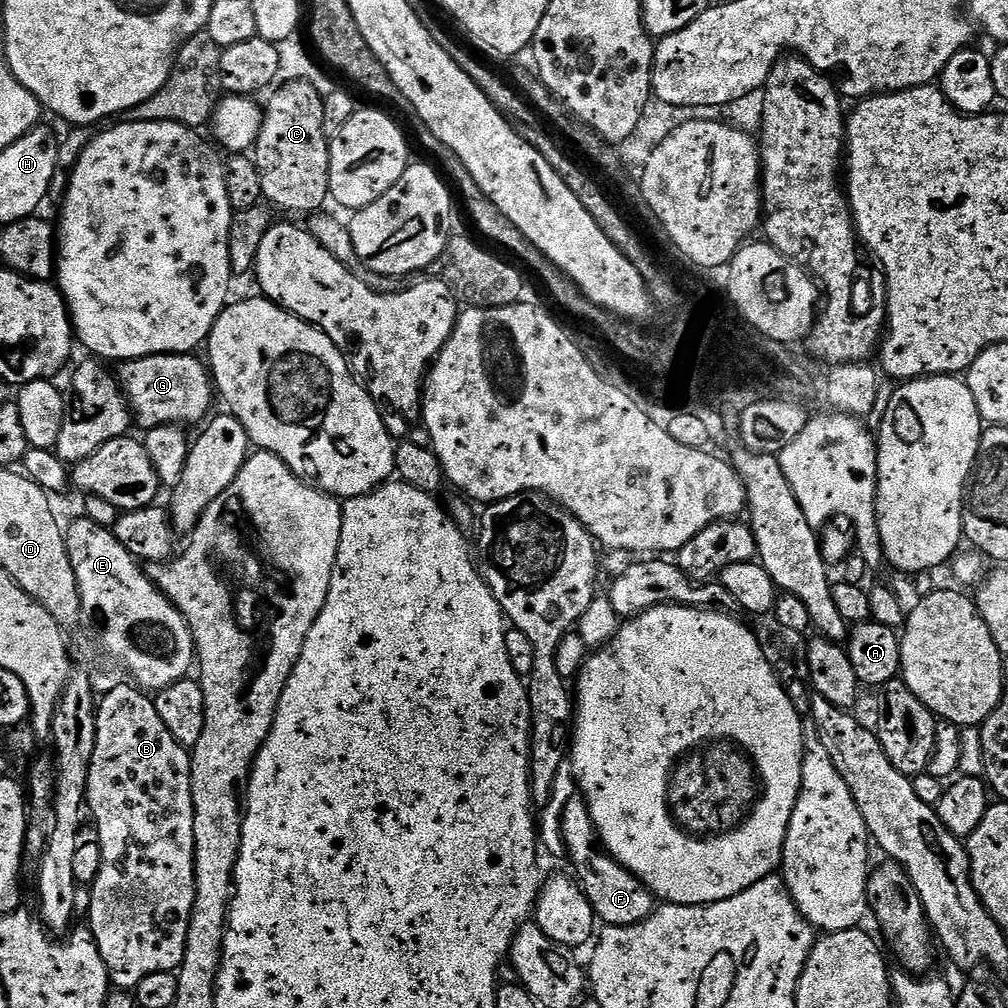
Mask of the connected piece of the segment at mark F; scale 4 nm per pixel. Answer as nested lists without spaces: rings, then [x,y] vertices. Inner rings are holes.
[[[573,794],[560,812],[560,836],[568,847],[568,856],[576,867],[575,879],[583,888],[586,898],[593,907],[593,913],[601,925],[609,928],[634,926],[655,912],[658,904],[652,891],[637,878],[633,872],[626,870],[615,857],[605,851],[596,835],[594,822],[588,819],[588,806],[583,796]]]

